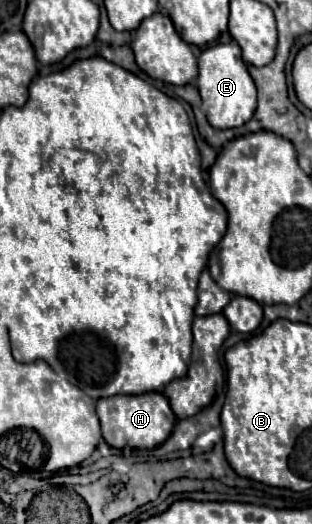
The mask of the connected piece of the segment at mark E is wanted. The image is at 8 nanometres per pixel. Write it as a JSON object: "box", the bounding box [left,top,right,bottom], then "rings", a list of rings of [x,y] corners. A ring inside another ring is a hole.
{"box":[198,43,256,129],"rings":[[[238,43],[228,45],[212,45],[202,51],[198,57],[198,91],[202,97],[202,109],[214,129],[232,129],[240,127],[252,119],[256,111],[256,85],[250,79],[250,73],[242,61]]]}

